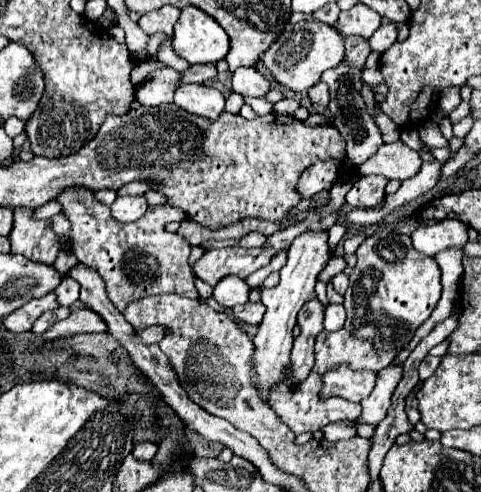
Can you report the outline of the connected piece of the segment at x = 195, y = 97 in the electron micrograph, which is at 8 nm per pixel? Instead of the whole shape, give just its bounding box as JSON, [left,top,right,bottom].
[174,85,224,119]

